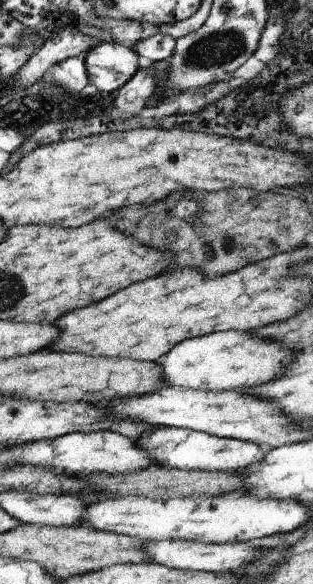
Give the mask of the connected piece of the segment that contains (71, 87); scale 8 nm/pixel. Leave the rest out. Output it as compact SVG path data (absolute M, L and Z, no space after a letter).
M85 55L68 58L49 67L43 79L53 86L63 88L65 92L79 95L79 92L87 86L88 76L86 72Z

